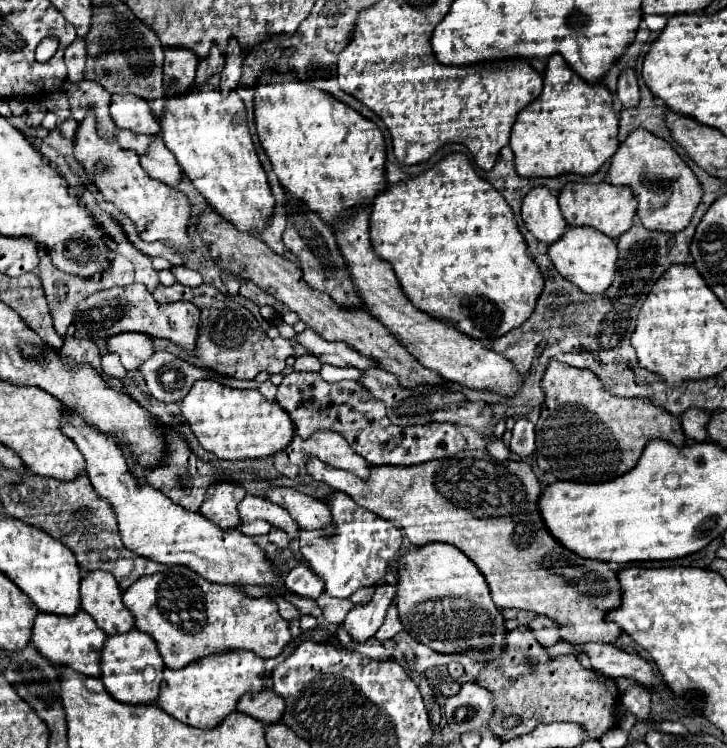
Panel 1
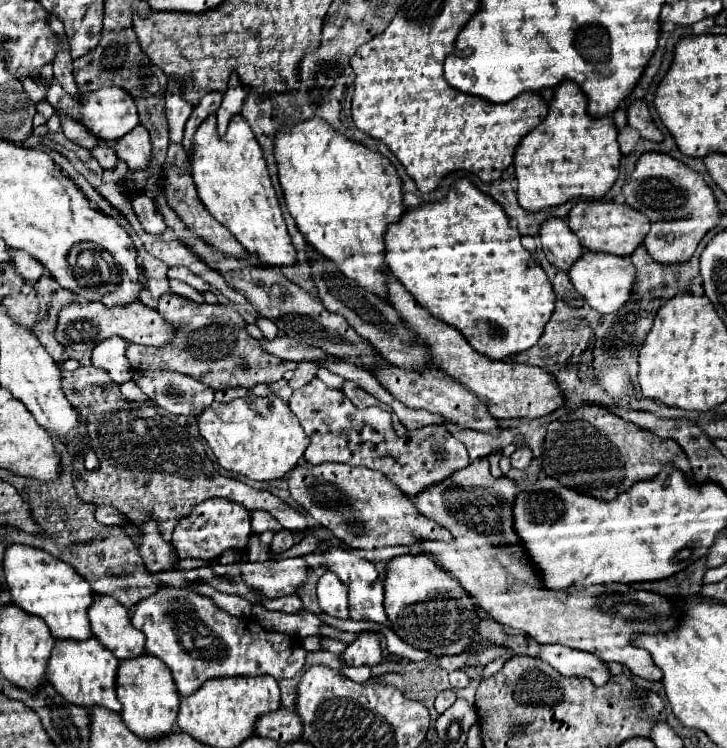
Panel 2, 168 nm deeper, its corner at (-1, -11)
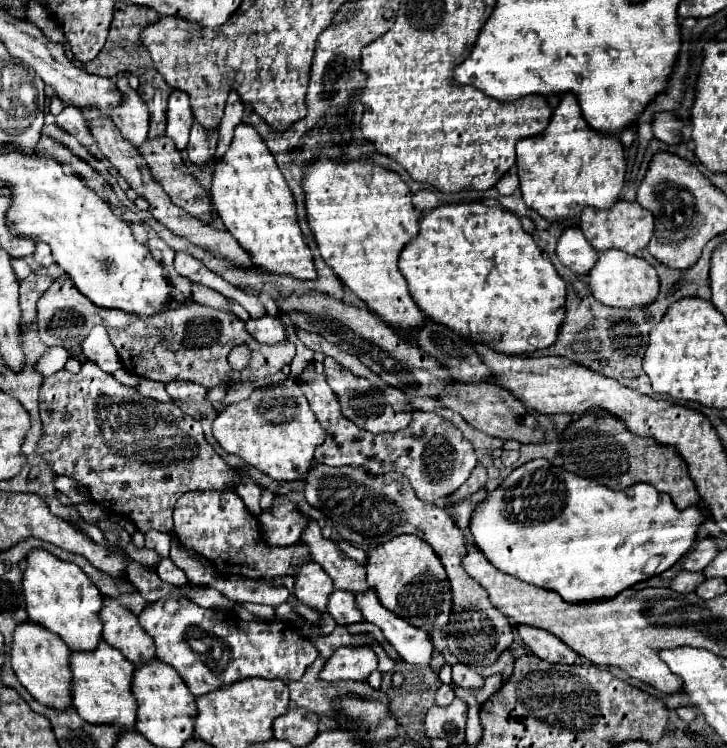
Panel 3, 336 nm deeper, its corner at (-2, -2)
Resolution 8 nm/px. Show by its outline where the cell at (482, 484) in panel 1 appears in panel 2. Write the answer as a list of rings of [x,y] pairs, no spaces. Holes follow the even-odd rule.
[[[506,475],[498,479],[492,477],[488,485],[476,485],[468,489],[458,485],[446,485],[446,483],[436,483],[426,487],[426,491],[420,491],[416,497],[410,497],[410,501],[422,515],[436,521],[444,529],[448,529],[452,533],[452,541],[418,541],[416,547],[420,551],[430,553],[438,565],[442,565],[448,573],[452,573],[460,581],[460,585],[466,589],[466,593],[474,597],[476,605],[482,611],[486,611],[494,621],[508,625],[512,629],[520,629],[522,633],[530,635],[534,641],[542,645],[564,645],[570,649],[592,651],[598,657],[602,657],[606,663],[610,661],[624,663],[634,675],[648,681],[658,681],[662,673],[652,663],[652,657],[644,649],[634,647],[630,637],[632,633],[668,631],[672,627],[672,617],[676,615],[674,607],[670,607],[670,599],[664,595],[648,593],[648,591],[636,591],[630,585],[622,585],[622,583],[610,583],[610,585],[600,583],[600,585],[574,589],[574,591],[546,589],[542,575],[534,567],[522,541],[518,539],[518,533],[514,531],[516,493],[518,493],[518,481]]]

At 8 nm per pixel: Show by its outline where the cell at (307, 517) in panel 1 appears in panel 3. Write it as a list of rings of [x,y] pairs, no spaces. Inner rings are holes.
[[[367,590],[365,594],[357,594],[355,598],[365,620],[381,628],[387,642],[399,652],[399,656],[405,662],[415,666],[429,666],[431,656],[435,652],[429,632],[411,626],[409,622],[405,622],[403,618],[381,606],[373,590]]]

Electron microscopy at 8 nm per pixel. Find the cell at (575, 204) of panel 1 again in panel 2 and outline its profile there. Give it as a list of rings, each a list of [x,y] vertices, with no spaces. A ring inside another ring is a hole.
[[[578,201],[568,213],[568,227],[578,235],[588,251],[606,251],[614,255],[630,255],[650,231],[650,221],[640,211],[612,201]]]

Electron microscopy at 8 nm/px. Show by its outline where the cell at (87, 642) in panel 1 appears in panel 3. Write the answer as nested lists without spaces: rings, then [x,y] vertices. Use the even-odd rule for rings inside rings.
[[[99,642],[93,652],[73,652],[73,706],[85,722],[111,724],[121,730],[131,730],[137,720],[137,700],[131,692],[135,664],[131,664],[119,650],[107,642]]]

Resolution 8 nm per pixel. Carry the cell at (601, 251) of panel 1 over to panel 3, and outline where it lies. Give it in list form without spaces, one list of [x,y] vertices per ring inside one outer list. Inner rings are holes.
[[[607,250],[599,254],[597,264],[589,272],[589,286],[595,300],[613,308],[649,306],[651,302],[655,302],[659,294],[659,278],[655,268],[647,260],[631,256],[627,252],[619,252],[619,250]]]

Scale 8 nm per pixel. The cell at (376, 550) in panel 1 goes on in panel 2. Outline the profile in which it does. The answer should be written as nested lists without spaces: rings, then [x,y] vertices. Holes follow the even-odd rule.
[[[326,571],[318,579],[318,603],[324,613],[338,619],[348,619],[346,585],[332,571]]]

